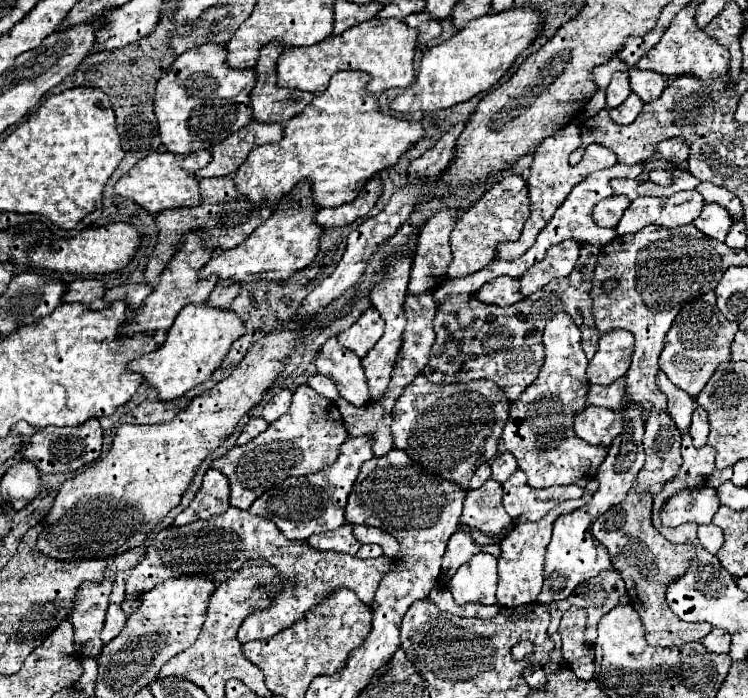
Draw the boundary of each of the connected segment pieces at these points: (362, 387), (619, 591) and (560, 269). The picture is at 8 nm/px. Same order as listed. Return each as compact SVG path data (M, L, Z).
M330 337L320 349L316 359L316 369L318 373L332 379L340 395L352 405L360 407L370 399L360 357L354 355L354 351L338 345L336 337Z
M606 569L598 573L592 579L586 579L580 583L574 593L564 601L550 603L550 611L566 611L572 605L584 607L588 611L588 625L586 625L586 637L592 643L596 639L596 625L598 621L620 603L620 597L626 593L624 581L618 575L616 569Z
M566 239L558 245L552 245L548 251L546 251L546 257L538 263L534 263L522 277L520 277L520 283L522 283L522 295L528 297L532 295L534 291L542 289L546 283L550 283L552 279L558 279L558 277L566 277L572 273L574 269L574 263L578 259L578 253L580 253L580 243L574 241L574 239Z

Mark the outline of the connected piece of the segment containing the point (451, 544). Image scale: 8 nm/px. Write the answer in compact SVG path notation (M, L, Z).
M456 531L448 541L448 549L446 549L446 555L442 561L442 575L440 575L442 585L446 587L448 581L452 579L452 575L458 571L458 567L480 551L486 551L486 553L492 553L494 557L500 557L498 545L484 545L482 547L482 545L476 545L468 533Z

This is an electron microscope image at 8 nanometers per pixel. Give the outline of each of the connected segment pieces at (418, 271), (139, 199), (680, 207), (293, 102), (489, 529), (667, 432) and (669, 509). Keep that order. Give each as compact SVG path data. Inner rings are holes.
M456 209L438 211L420 231L418 249L410 273L408 293L420 295L424 291L432 291L446 281L446 269L450 265L450 231L456 223Z
M194 151L190 155L174 155L174 153L150 153L146 159L138 161L126 175L122 175L114 187L116 195L136 201L148 213L158 215L164 209L172 207L196 207L200 203L200 187L196 179L196 171L208 165L212 155L208 151Z
M678 191L670 197L640 197L624 211L618 223L618 235L638 233L646 225L680 227L698 219L702 211L698 191Z
M268 43L260 51L256 65L256 87L250 93L254 119L260 123L286 123L294 115L302 113L308 103L316 97L298 89L284 89L276 85L276 61L282 53L282 43Z
M488 479L480 489L470 489L464 501L460 523L480 529L486 535L500 535L512 523L502 505L502 485Z
M658 413L658 415L650 415L646 419L646 433L644 433L644 451L646 451L646 465L642 467L642 471L636 477L636 487L634 491L638 495L648 493L648 495L658 495L658 491L662 491L662 487L674 479L674 475L678 473L680 465L682 465L682 455L680 455L680 431L674 425L674 421L670 419L668 413Z
M702 487L698 491L684 491L672 497L664 505L660 513L660 521L666 527L678 527L688 521L702 525L712 521L718 507L720 507L720 499L716 495L716 489L712 487Z

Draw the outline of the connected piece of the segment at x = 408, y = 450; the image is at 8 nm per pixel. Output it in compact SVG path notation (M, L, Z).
M418 375L400 395L392 411L394 447L402 449L412 461L424 465L444 479L468 489L478 465L498 451L502 427L508 419L510 401L494 381L472 381L456 385L434 385Z

